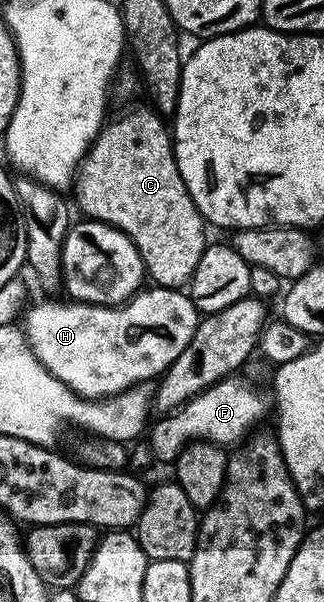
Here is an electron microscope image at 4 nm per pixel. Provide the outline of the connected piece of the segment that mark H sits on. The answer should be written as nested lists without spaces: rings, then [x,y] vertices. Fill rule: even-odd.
[[[162,287],[144,288],[142,291],[136,292],[135,296],[130,298],[126,303],[118,307],[108,307],[106,305],[89,305],[86,303],[67,303],[71,305],[62,305],[59,301],[47,301],[44,305],[35,305],[31,310],[28,308],[27,325],[25,324],[25,332],[28,344],[35,352],[37,359],[44,365],[44,367],[56,376],[61,383],[65,383],[75,393],[88,399],[100,399],[113,397],[126,389],[132,389],[140,386],[141,381],[147,381],[150,377],[158,378],[160,375],[167,372],[169,366],[177,359],[177,355],[181,355],[181,351],[185,351],[185,347],[189,347],[189,343],[193,339],[193,335],[197,331],[201,320],[201,314],[195,308],[194,303],[191,302],[190,296],[186,292],[178,289],[165,289]]]

